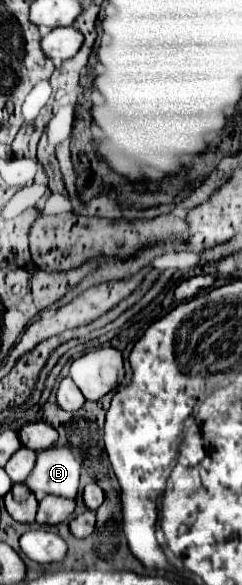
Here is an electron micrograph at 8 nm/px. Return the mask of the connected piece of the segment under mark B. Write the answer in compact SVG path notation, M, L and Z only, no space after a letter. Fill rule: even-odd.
M57 442L55 446L37 452L37 464L25 484L37 496L57 494L75 498L79 486L79 470L81 466L73 452Z

